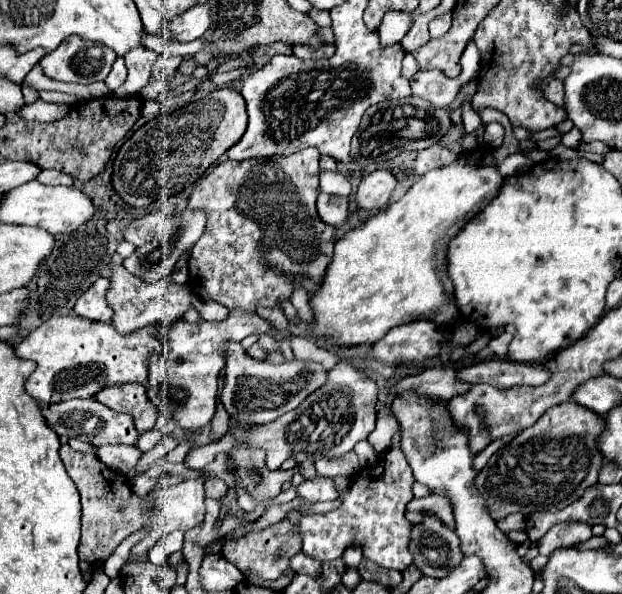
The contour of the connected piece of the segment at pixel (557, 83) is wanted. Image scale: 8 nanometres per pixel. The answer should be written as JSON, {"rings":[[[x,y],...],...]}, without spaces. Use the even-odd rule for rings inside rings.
{"rings":[[[546,77],[540,81],[540,91],[544,93],[544,97],[548,101],[552,101],[554,105],[562,107],[564,105],[564,85],[560,79],[554,79],[554,77]]]}

